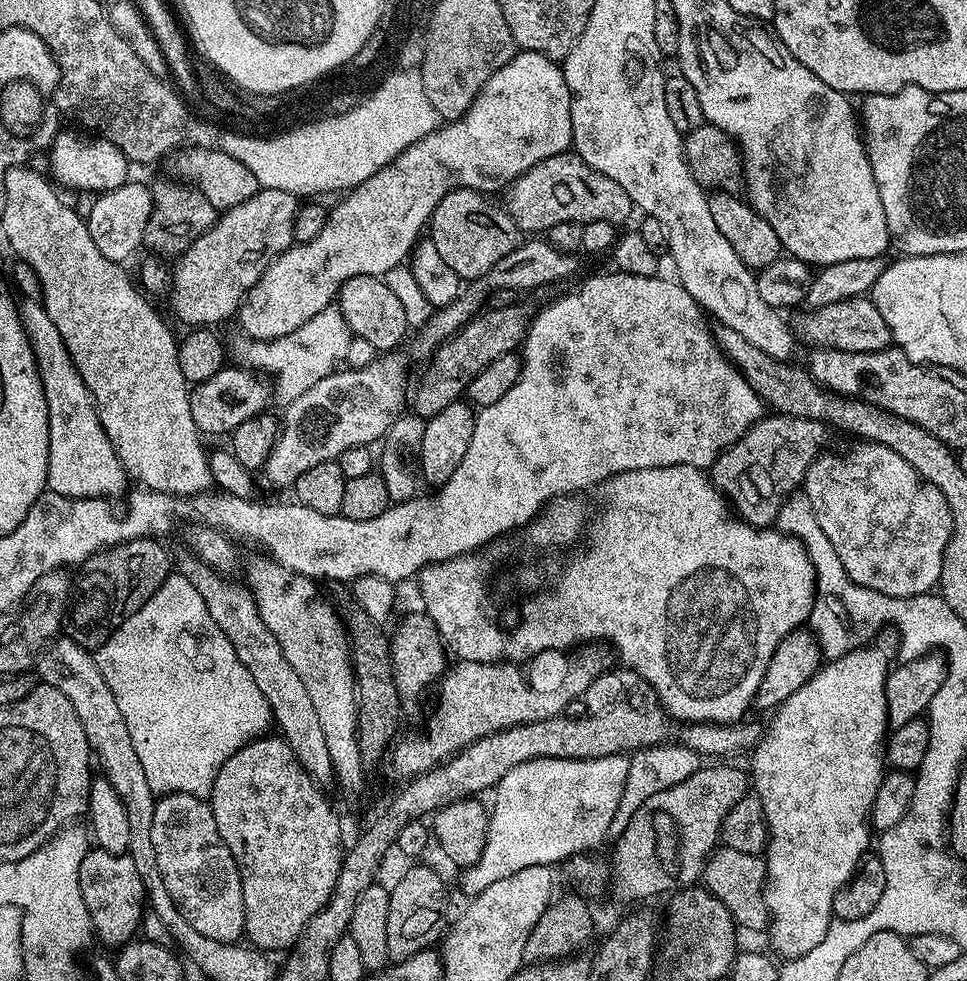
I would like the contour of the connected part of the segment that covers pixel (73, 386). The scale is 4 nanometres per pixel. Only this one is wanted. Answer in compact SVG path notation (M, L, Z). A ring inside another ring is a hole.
M24 300L19 309L26 338L34 350L48 407L50 454L47 491L75 500L103 500L120 495L123 497L130 488L128 471L122 466L110 438L106 438L106 430L102 430L96 403L92 401L86 382L82 382L82 374L78 374L70 352L62 342L62 334L58 334L58 326L54 326L50 314L46 314L41 302Z

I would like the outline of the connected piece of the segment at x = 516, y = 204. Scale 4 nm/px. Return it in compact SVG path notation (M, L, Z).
M572 150L554 154L554 158L546 158L542 162L538 162L538 166L526 170L516 181L508 185L503 196L502 207L510 213L521 233L524 234L547 234L554 226L558 226L558 222L570 222L582 226L586 222L610 220L613 224L620 226L623 225L623 220L632 211L634 212L630 194L626 194L626 190L622 190L622 186L618 186L618 182L606 178L606 174L585 164L584 159L577 156Z

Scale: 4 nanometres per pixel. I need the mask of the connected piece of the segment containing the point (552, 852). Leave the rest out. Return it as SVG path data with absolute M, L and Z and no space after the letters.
M621 754L589 760L536 758L514 766L496 783L496 801L490 804L482 858L461 871L460 888L465 897L482 894L486 886L518 874L526 866L560 866L563 860L607 841L630 764L629 757Z

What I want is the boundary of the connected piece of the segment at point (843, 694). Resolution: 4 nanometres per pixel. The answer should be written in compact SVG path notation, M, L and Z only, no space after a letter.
M857 646L829 659L827 664L814 674L814 678L806 682L806 686L794 690L794 694L790 694L790 698L786 698L786 702L782 702L779 708L771 713L772 721L769 722L768 728L766 724L766 735L751 753L753 756L750 776L754 783L754 795L762 802L764 821L768 824L764 901L768 903L770 923L766 929L766 937L768 936L769 942L772 943L771 951L784 960L796 960L802 954L810 954L810 950L814 950L814 946L818 946L818 942L826 938L826 930L834 919L832 915L834 894L838 894L838 890L850 878L850 874L854 874L854 866L858 866L860 859L869 851L870 810L874 806L874 794L878 794L878 786L882 786L886 775L886 741L890 735L886 702L889 671L888 656L880 648Z

